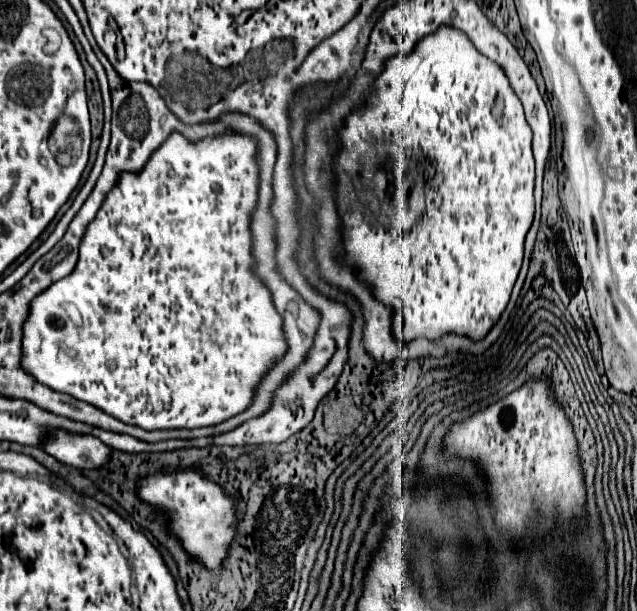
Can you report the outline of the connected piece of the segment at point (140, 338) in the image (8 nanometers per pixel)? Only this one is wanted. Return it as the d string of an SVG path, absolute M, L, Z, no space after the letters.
M171 134L165 144L153 152L151 162L137 174L131 176L125 172L117 188L109 192L101 214L89 224L83 240L77 268L67 276L54 282L31 304L31 314L25 324L25 372L37 378L41 384L53 388L55 392L69 394L77 400L101 408L109 416L125 424L133 424L145 430L163 430L163 428L201 428L213 426L235 412L241 412L249 406L253 398L253 388L259 378L275 364L275 360L285 352L285 338L281 330L281 316L275 312L269 290L253 276L251 272L251 240L249 226L251 214L257 205L259 176L255 164L255 142L241 134L223 134L219 138L205 138L203 142L191 144L181 134Z

